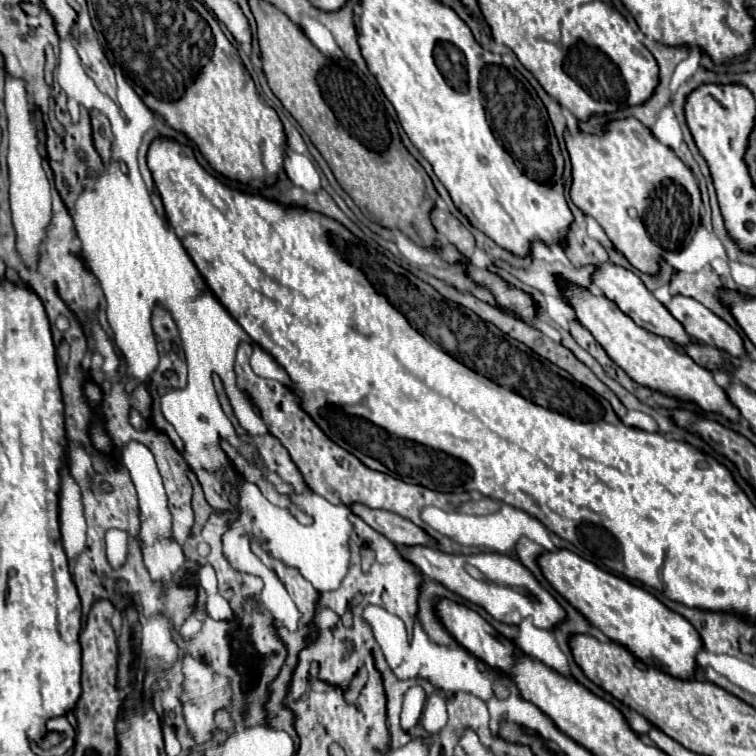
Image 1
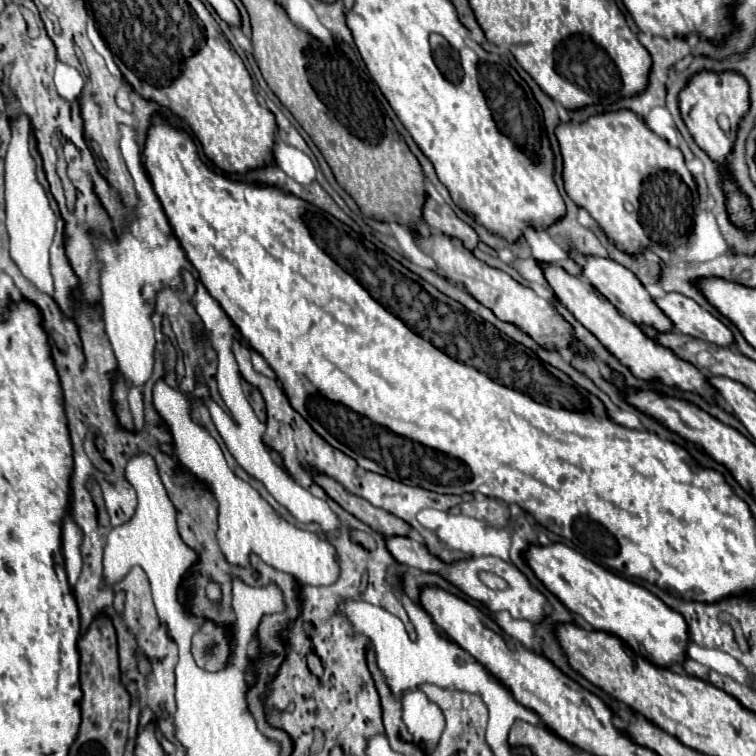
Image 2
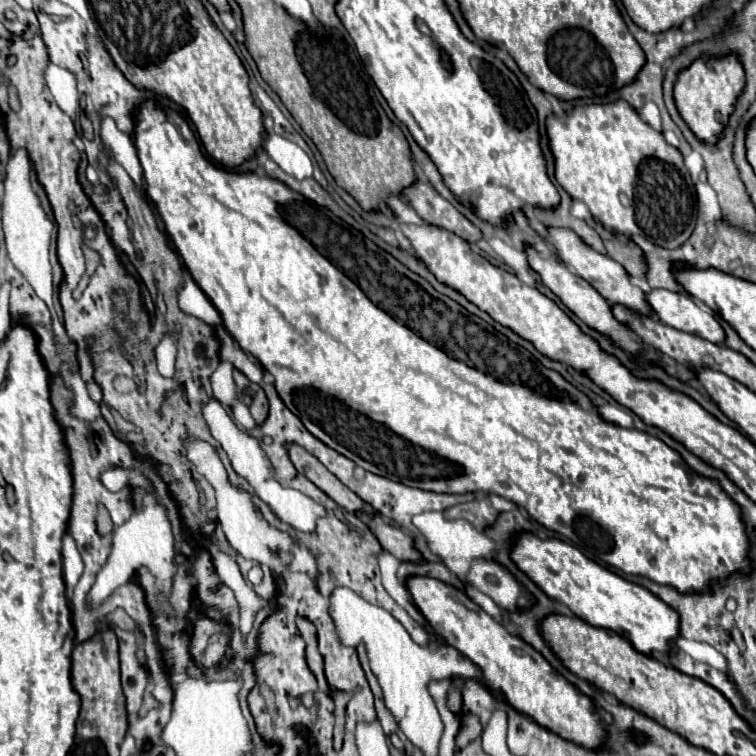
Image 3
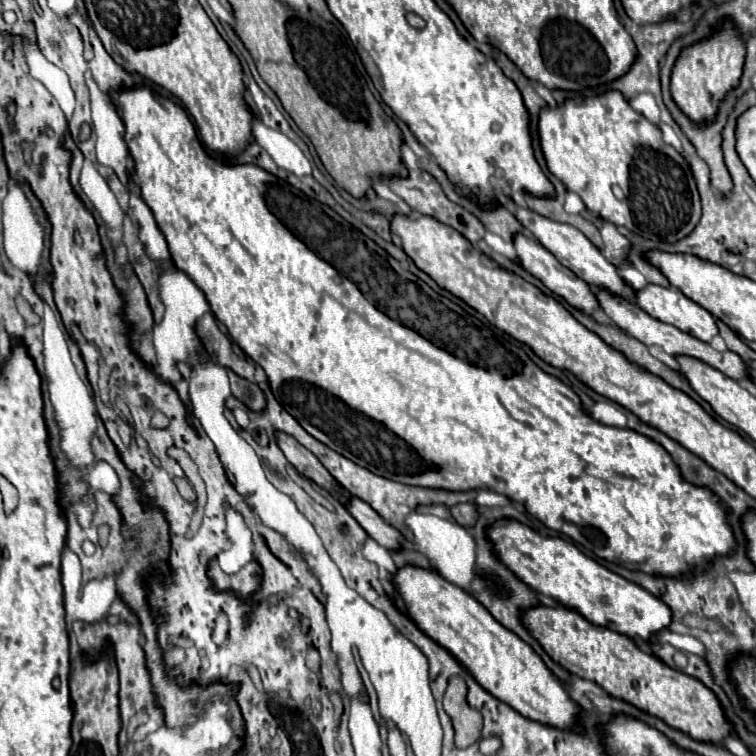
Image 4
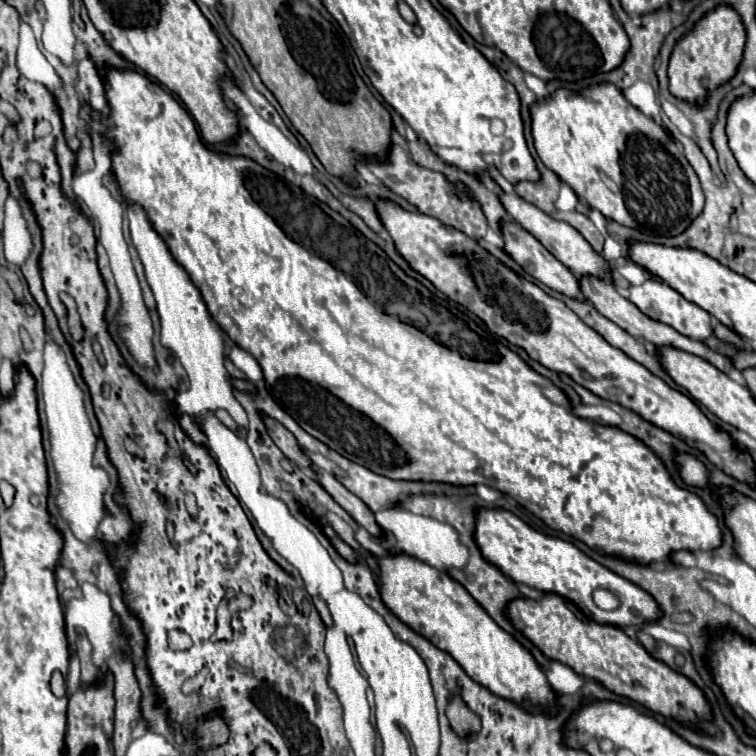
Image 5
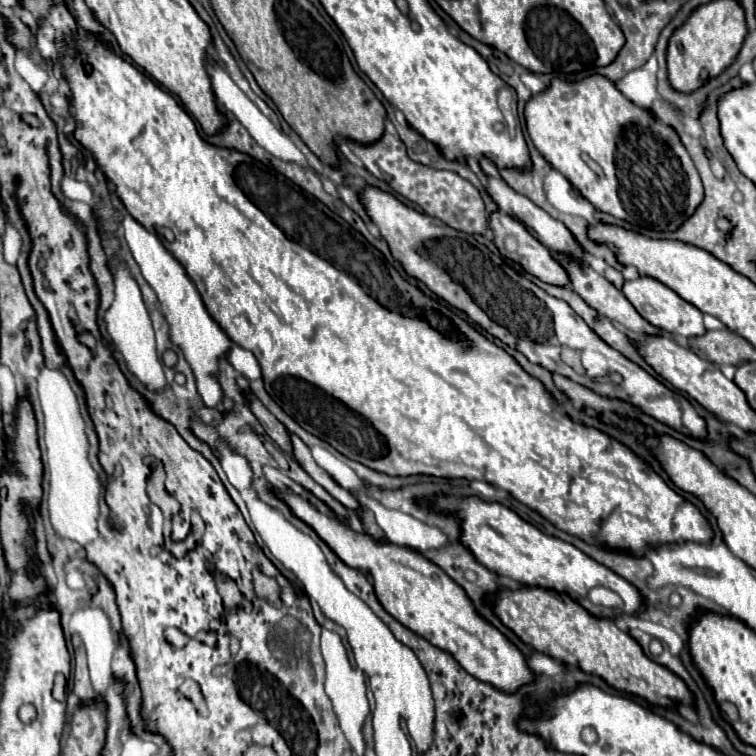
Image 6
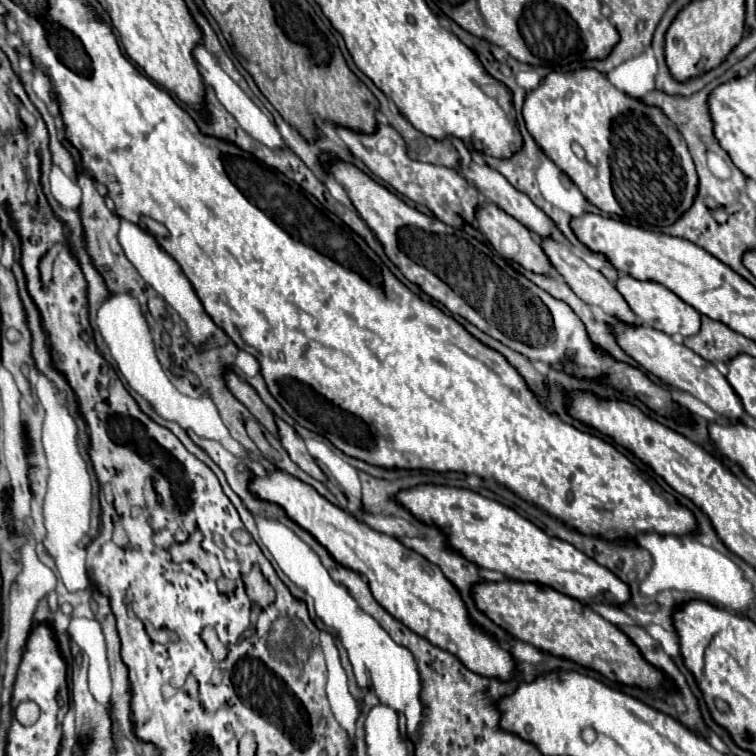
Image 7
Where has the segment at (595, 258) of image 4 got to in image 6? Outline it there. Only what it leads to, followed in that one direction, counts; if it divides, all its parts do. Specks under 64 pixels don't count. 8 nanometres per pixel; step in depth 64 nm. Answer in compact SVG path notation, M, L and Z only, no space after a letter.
M484 174L486 176L486 184L484 184L484 188L486 188L486 192L488 192L488 196L494 200L494 204L498 206L498 210L500 212L506 212L508 216L512 216L512 218L516 218L518 222L522 222L524 226L526 226L526 230L536 238L536 240L540 240L550 252L566 252L566 254L572 254L572 256L576 256L578 260L582 260L582 248L574 242L574 238L570 236L570 232L566 230L566 226L560 222L560 220L554 220L548 212L544 212L540 206L536 206L532 200L528 200L524 194L518 194L516 190L512 190L502 178L494 178L494 176L488 176L488 174Z

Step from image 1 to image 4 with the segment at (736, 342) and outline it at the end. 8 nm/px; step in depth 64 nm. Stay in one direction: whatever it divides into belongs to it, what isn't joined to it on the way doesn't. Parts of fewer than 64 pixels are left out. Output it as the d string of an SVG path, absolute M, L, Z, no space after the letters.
M648 284L646 288L636 290L634 302L652 318L672 324L678 330L696 336L698 340L710 342L718 334L714 316L686 298L678 288Z

